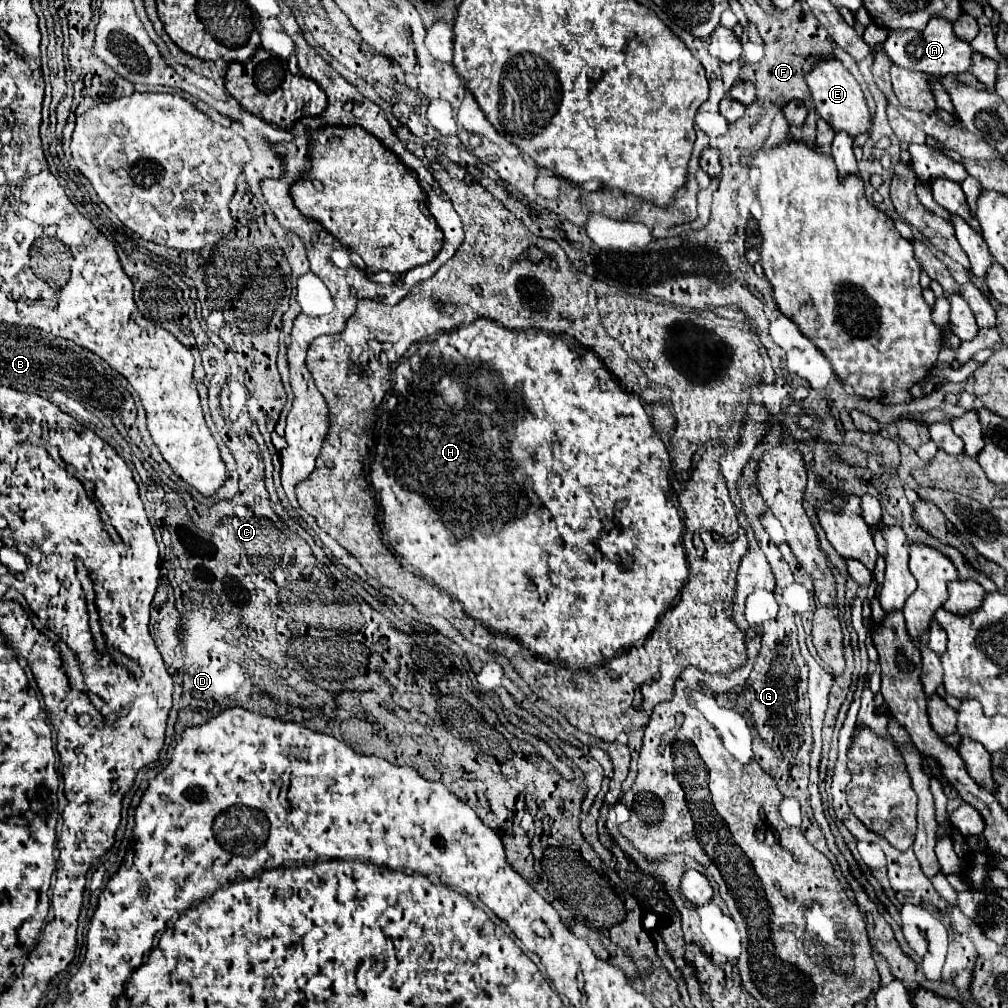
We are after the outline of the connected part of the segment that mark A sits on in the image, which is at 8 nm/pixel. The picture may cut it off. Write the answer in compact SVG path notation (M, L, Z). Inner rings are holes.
M934 16L934 20L930 20L926 30L922 30L922 32L890 32L890 36L886 38L886 44L882 44L882 50L888 52L888 56L892 58L892 62L896 66L902 66L902 68L908 68L914 72L932 74L938 78L948 76L948 74L966 72L972 64L970 44L960 40L958 36L954 36L952 22L942 20L938 16Z

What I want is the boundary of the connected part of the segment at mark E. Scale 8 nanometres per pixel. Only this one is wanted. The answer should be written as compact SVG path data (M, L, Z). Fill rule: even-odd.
M818 58L814 68L808 72L806 76L808 88L810 88L810 96L814 100L816 106L816 114L824 120L828 120L828 124L834 130L846 130L850 136L858 136L862 132L870 130L870 112L866 106L866 100L862 96L862 90L856 82L856 78L844 68L844 64L836 58Z

